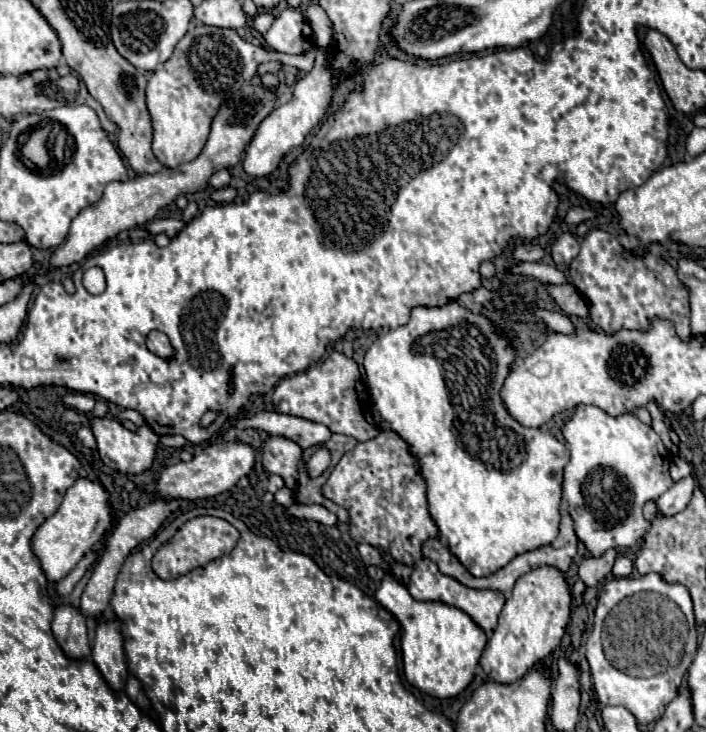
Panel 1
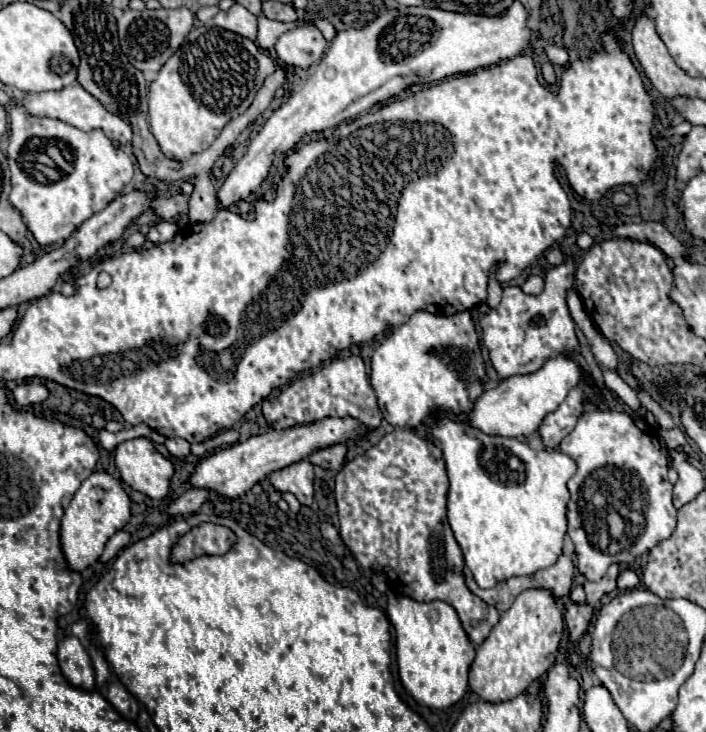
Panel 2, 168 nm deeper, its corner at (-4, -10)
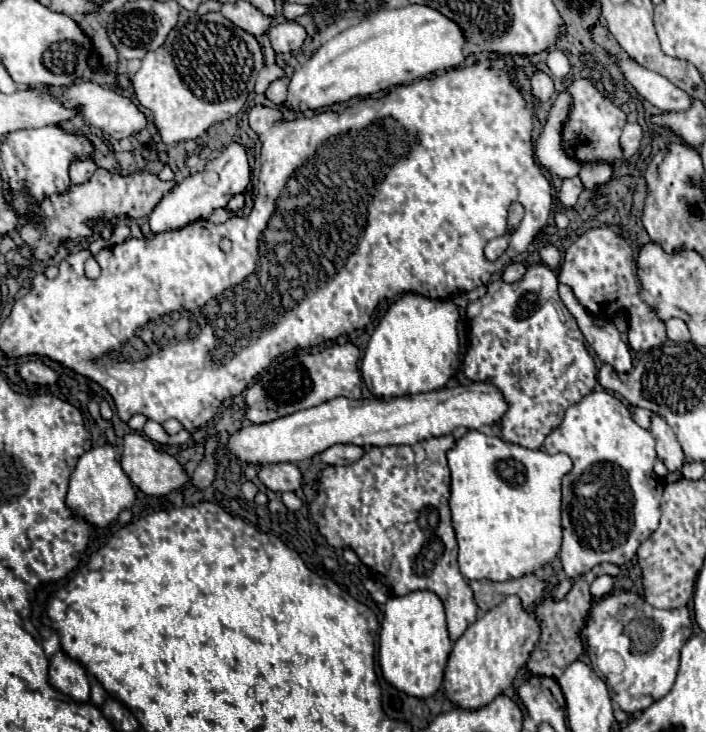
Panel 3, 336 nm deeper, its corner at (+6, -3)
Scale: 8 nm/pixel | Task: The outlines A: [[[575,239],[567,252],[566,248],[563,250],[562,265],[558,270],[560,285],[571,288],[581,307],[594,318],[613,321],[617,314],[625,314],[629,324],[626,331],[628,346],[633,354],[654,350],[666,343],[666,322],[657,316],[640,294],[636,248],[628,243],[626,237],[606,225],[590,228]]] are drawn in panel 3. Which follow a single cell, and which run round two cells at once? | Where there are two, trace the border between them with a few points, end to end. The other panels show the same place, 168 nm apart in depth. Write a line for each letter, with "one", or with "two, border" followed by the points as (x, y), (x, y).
A: one

